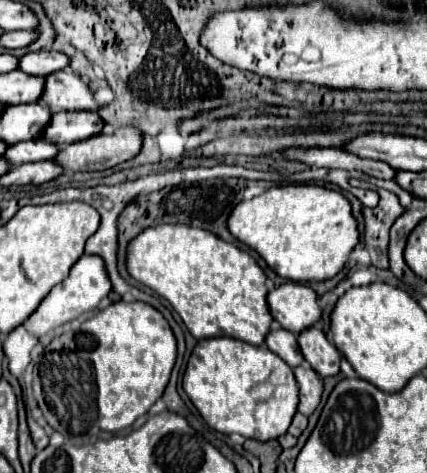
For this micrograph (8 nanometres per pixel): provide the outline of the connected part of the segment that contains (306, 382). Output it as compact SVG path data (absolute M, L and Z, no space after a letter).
M307 362L299 364L297 368L293 368L295 372L295 380L299 386L299 404L297 404L297 412L309 416L319 400L321 400L321 392L323 392L323 382L321 378L315 374L315 370L311 370L311 366L307 366Z

